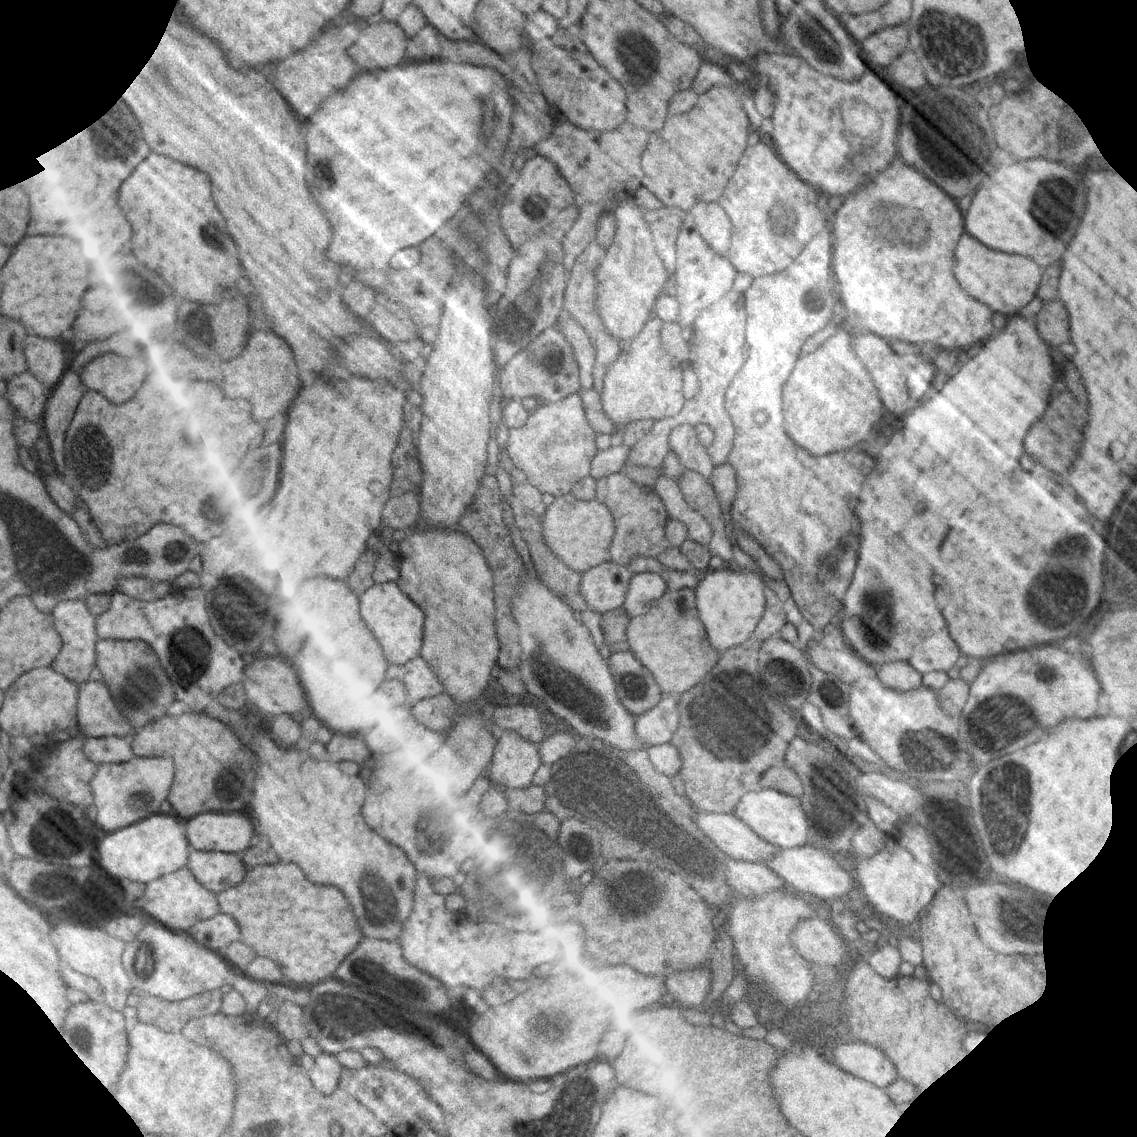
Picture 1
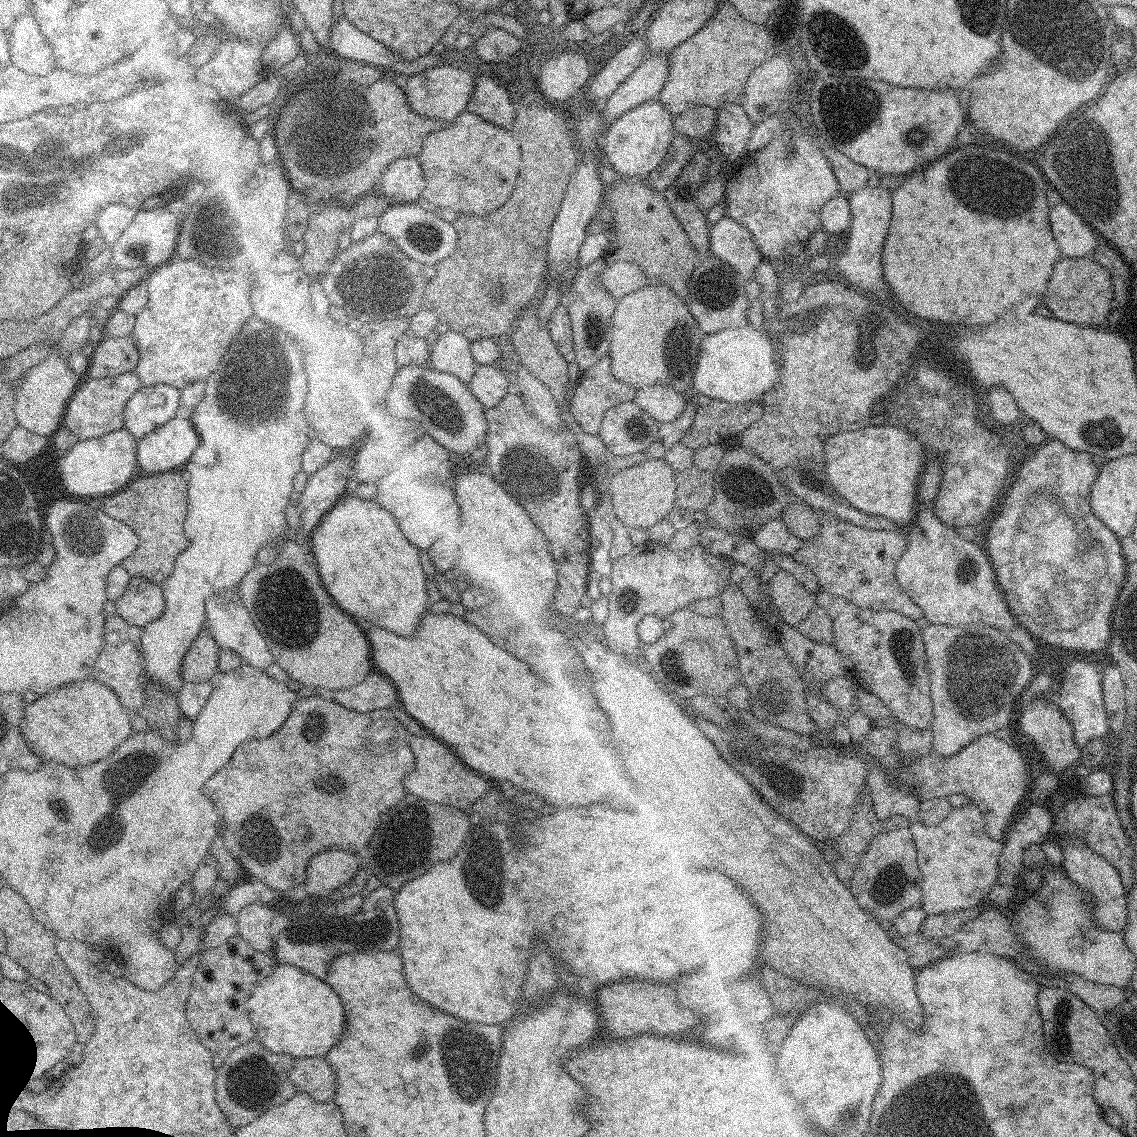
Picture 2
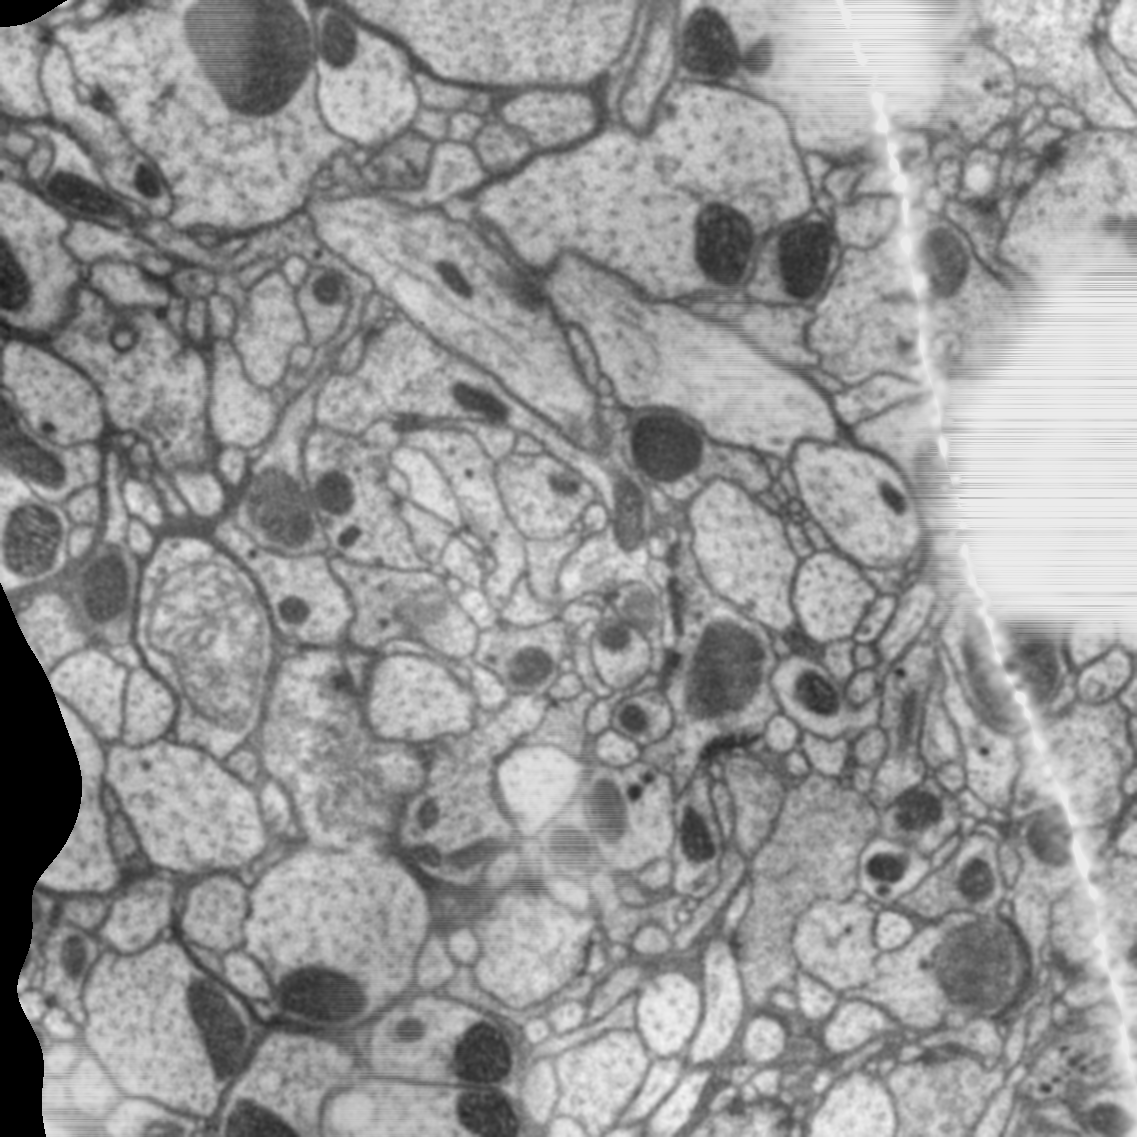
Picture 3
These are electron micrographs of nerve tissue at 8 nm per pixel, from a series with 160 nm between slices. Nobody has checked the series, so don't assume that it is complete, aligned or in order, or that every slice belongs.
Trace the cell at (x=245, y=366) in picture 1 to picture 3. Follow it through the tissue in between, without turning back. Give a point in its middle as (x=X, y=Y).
(x=780, y=330)

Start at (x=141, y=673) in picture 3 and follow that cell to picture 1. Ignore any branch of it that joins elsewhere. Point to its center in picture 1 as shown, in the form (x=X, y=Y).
(x=1007, y=283)

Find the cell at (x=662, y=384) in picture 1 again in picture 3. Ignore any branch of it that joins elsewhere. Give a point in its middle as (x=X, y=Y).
(x=470, y=572)

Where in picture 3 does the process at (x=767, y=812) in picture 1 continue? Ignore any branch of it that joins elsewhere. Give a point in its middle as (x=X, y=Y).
(x=669, y=1009)

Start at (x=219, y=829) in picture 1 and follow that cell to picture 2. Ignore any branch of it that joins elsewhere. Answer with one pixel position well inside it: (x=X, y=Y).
(x=168, y=448)

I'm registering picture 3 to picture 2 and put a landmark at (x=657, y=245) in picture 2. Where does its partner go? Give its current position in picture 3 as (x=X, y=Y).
(x=646, y=896)

